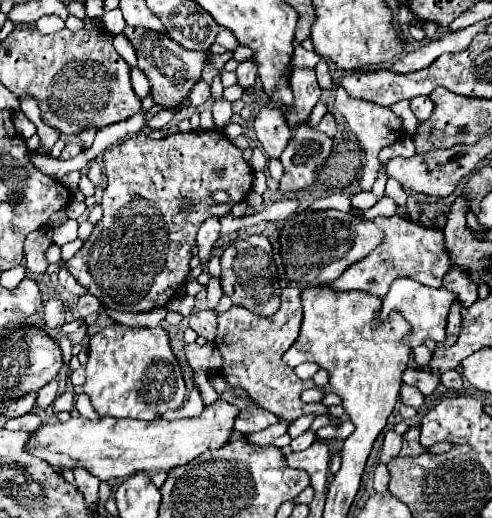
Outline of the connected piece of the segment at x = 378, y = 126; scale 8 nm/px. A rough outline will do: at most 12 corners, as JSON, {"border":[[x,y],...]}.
{"border":[[348,97],[336,109],[364,151],[360,187],[372,189],[378,153],[404,137],[390,107]]}

